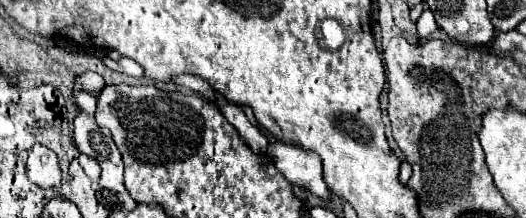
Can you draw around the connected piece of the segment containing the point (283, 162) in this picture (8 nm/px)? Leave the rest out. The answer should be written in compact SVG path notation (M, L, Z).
M282 142L270 144L268 154L272 156L276 168L284 174L284 178L288 182L310 190L314 196L318 196L326 202L330 200L332 194L324 182L322 162L320 162L318 154L306 152L298 146L290 146L290 144L282 144Z

